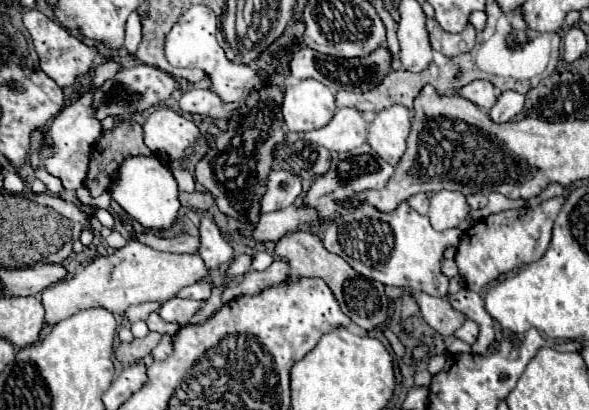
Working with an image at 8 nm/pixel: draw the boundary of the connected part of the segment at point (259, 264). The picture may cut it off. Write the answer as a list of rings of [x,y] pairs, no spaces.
[[[255,252],[253,254],[253,268],[255,270],[267,270],[273,262],[275,262],[275,256],[271,256],[267,252]]]

